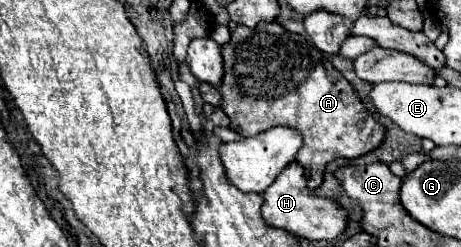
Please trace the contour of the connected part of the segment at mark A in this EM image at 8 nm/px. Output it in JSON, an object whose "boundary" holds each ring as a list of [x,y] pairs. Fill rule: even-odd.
{"boundary":[[[279,23],[257,25],[255,29],[243,29],[243,25],[237,25],[231,33],[231,41],[223,47],[223,63],[225,75],[219,91],[225,99],[221,109],[225,109],[227,117],[231,119],[231,129],[243,137],[253,137],[255,133],[277,125],[287,125],[301,131],[303,147],[297,153],[297,161],[305,169],[309,189],[317,189],[323,183],[323,171],[329,161],[337,157],[361,157],[377,149],[385,137],[385,127],[367,111],[351,83],[335,67],[331,67],[331,63],[325,65],[323,53],[317,51],[313,43],[309,43],[303,35],[287,31]]]}

